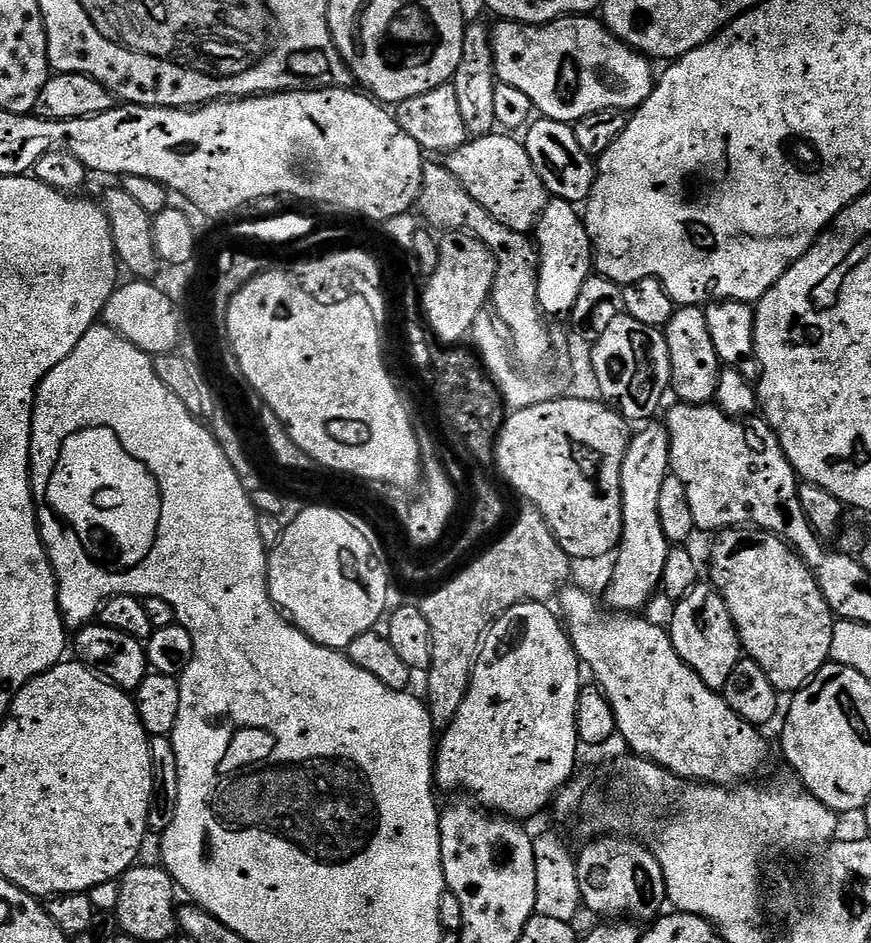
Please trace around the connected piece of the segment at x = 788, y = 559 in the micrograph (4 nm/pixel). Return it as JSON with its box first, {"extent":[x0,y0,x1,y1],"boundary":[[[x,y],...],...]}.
{"extent":[710,526,834,693],"boundary":[[[737,526],[721,531],[715,540],[710,580],[724,595],[740,634],[741,649],[746,653],[747,659],[758,662],[758,666],[766,670],[766,678],[770,678],[777,693],[799,692],[822,671],[832,655],[834,617],[818,586],[815,572],[792,545],[781,536],[766,532],[763,528]]]}

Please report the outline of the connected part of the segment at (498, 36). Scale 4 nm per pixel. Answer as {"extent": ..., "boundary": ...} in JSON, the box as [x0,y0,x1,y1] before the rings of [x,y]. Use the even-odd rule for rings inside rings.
{"extent":[491,14,657,125],"boundary":[[[573,14],[570,16],[562,16],[559,20],[552,20],[549,24],[518,24],[515,20],[500,20],[497,28],[491,29],[492,34],[492,53],[494,54],[494,62],[496,63],[496,79],[499,83],[515,86],[518,90],[522,90],[529,96],[530,102],[534,102],[537,113],[545,120],[557,120],[563,124],[575,125],[577,120],[586,118],[586,114],[594,114],[598,110],[614,110],[617,108],[620,112],[628,112],[642,106],[642,102],[646,102],[646,98],[650,98],[653,88],[656,86],[657,77],[652,76],[653,61],[645,56],[642,52],[637,52],[635,48],[631,48],[629,44],[623,44],[611,30],[604,25],[603,19],[597,18],[592,14]]]}

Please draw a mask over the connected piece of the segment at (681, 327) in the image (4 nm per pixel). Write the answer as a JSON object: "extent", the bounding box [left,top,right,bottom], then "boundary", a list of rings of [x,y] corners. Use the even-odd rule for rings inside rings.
{"extent":[666,306,722,404],"boundary":[[[680,306],[676,309],[666,329],[670,360],[672,362],[672,387],[676,400],[685,404],[712,404],[720,385],[722,365],[714,350],[714,338],[710,338],[710,326],[706,326],[706,314],[700,306]]]}

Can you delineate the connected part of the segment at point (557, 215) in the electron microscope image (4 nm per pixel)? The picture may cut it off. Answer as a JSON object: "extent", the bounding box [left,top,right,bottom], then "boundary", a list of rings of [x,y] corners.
{"extent":[534,199,594,317],"boundary":[[[549,199],[547,210],[536,223],[534,239],[540,249],[540,307],[549,317],[567,317],[578,302],[578,296],[582,294],[588,277],[594,272],[592,239],[588,237],[577,205],[565,200]]]}

